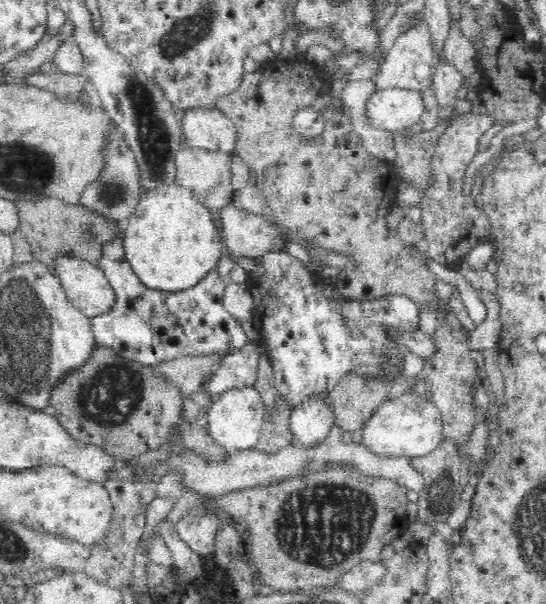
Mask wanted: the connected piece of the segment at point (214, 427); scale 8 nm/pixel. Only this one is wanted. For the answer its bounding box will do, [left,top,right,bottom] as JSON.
[206,386,265,451]

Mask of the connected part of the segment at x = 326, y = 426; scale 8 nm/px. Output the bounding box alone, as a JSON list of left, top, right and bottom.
[290,391,336,448]

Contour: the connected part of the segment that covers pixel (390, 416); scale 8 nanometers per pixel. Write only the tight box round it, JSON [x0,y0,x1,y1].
[364,394,443,456]

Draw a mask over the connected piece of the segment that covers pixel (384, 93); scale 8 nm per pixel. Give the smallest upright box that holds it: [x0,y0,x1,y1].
[366,88,423,132]

